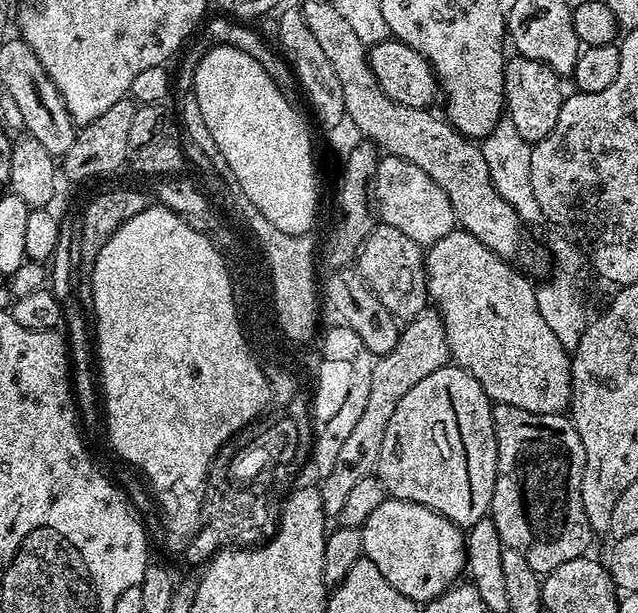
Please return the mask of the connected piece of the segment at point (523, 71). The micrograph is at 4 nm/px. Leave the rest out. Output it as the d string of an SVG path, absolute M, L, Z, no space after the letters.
M518 55L506 58L503 66L505 116L513 121L521 139L534 143L545 139L545 135L549 135L549 131L553 131L565 96L565 90L559 84L561 84L559 74L549 67L545 67L545 63L537 63L537 59Z

